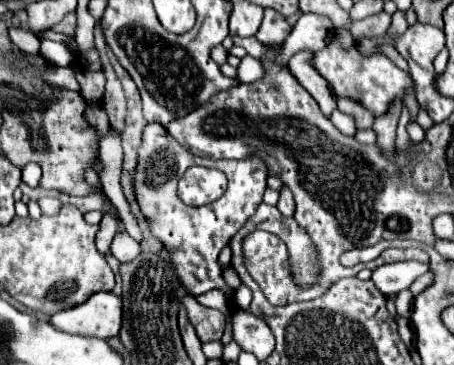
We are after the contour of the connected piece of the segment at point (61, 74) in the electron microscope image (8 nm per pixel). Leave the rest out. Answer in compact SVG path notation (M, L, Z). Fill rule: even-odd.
M54 67L54 69L46 71L44 77L46 77L46 81L50 85L58 85L58 87L68 87L72 91L80 91L80 85L76 83L76 75L68 67Z

